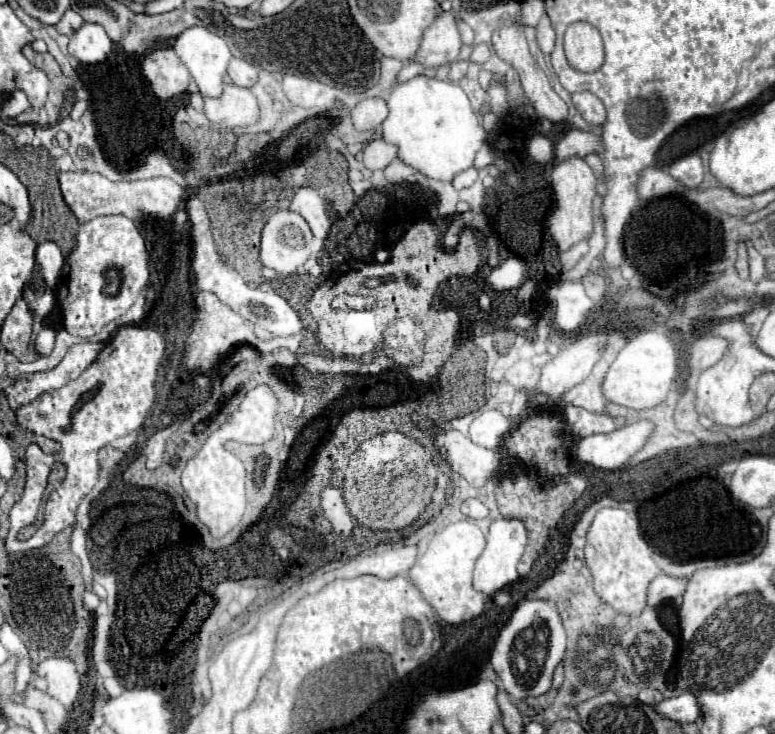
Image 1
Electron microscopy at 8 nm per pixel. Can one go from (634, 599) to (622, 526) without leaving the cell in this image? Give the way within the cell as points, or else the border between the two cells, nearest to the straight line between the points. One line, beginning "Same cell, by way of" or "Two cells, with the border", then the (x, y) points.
Same cell, by way of (636, 599)

